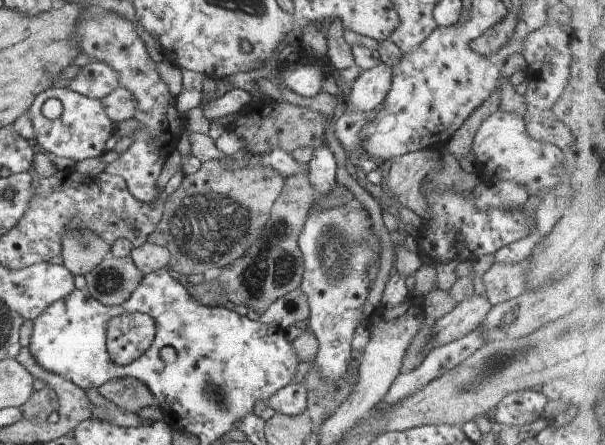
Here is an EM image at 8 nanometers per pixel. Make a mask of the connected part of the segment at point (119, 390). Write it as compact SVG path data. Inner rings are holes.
M134 377L113 378L98 387L101 396L117 404L120 408L139 412L145 406L155 407L151 390Z

